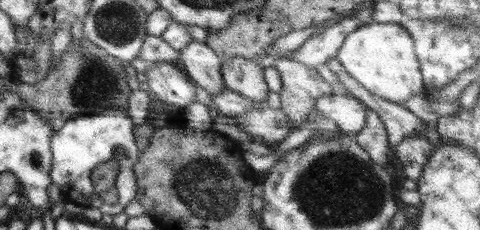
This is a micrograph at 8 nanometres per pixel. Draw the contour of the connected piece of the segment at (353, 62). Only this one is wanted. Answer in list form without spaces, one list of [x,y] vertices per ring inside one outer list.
[[[369,21],[345,36],[335,58],[347,73],[365,89],[395,103],[405,103],[409,97],[424,91],[420,63],[414,53],[414,42],[403,23]]]

